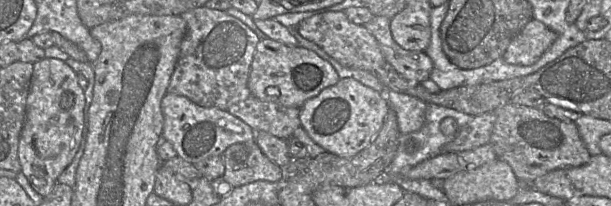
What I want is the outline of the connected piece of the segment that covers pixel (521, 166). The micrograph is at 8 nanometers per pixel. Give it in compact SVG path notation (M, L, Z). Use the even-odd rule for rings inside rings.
M508 103L493 111L496 121L489 144L497 158L506 161L519 180L534 181L562 168L586 164L591 155L580 137L576 123L546 115L540 108Z

